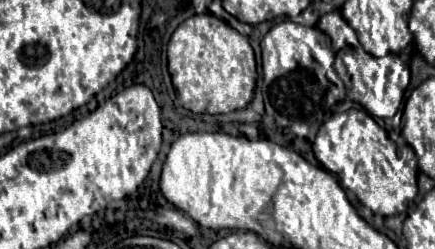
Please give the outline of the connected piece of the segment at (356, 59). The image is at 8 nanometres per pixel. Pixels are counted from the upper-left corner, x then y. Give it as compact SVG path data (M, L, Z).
M345 47L336 55L341 56L350 79L353 79L353 83L347 87L346 96L357 101L357 103L361 103L373 117L393 117L399 110L405 90L410 84L409 65L403 63L402 59L396 54L376 58L362 47L357 47L357 49Z

